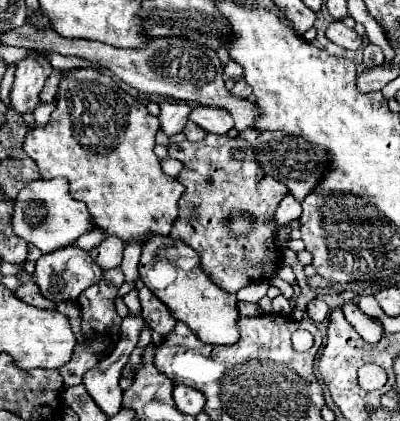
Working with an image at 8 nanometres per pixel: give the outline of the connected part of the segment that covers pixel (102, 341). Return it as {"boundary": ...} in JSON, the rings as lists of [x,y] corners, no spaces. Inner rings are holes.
{"boundary":[[[120,268],[104,270],[100,282],[94,284],[94,286],[90,286],[90,288],[86,288],[86,290],[78,296],[78,306],[80,306],[80,316],[82,316],[82,326],[80,326],[82,340],[80,340],[78,346],[74,348],[74,354],[72,354],[70,362],[66,362],[66,364],[60,368],[60,374],[62,374],[66,386],[76,386],[76,384],[80,384],[80,382],[82,382],[82,376],[84,376],[90,368],[94,368],[94,366],[106,356],[106,352],[110,352],[110,350],[116,346],[122,318],[120,318],[118,312],[116,312],[114,298],[116,298],[118,288],[122,286],[122,282],[124,281],[125,276],[122,274]]]}

